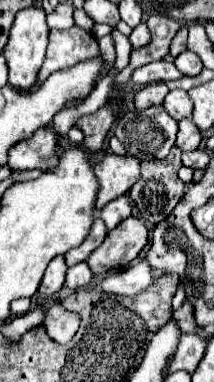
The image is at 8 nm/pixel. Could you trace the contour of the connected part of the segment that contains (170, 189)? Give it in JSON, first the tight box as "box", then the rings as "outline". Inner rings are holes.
{"box":[129,145,185,225],"outline":[[[177,145],[171,149],[171,153],[165,159],[145,159],[145,161],[141,161],[141,181],[137,181],[131,187],[129,197],[133,199],[135,207],[139,209],[141,219],[145,223],[149,223],[149,225],[161,223],[163,219],[167,219],[173,213],[175,205],[181,201],[185,183],[177,175],[179,169],[181,169],[181,149]]]}

